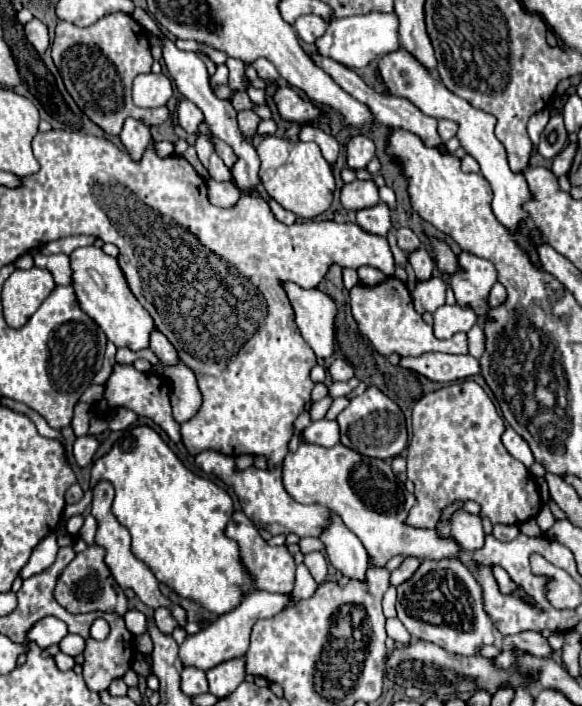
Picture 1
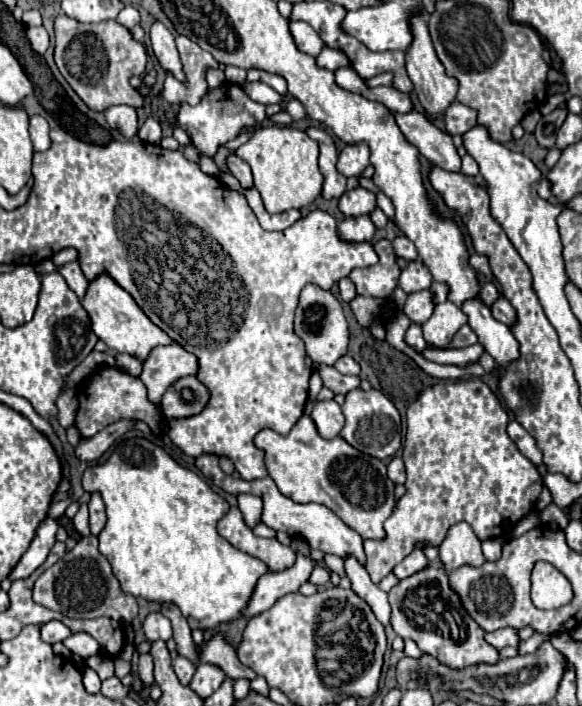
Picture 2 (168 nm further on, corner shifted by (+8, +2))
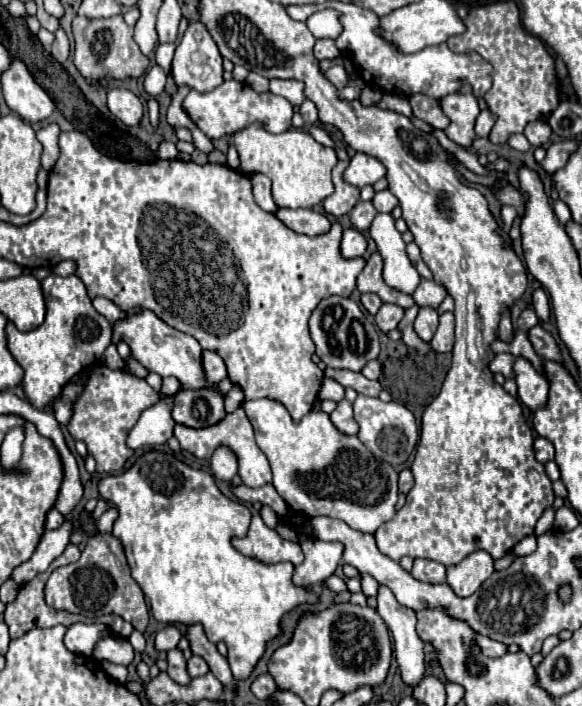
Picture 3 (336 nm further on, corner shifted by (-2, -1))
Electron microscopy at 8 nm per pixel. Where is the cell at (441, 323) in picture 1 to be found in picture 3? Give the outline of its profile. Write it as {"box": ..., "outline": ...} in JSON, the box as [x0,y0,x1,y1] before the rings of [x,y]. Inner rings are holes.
{"box":[430,312,454,352],"outline":[[[444,312],[440,316],[440,324],[430,346],[434,352],[452,352],[454,348],[454,314],[452,312]]]}

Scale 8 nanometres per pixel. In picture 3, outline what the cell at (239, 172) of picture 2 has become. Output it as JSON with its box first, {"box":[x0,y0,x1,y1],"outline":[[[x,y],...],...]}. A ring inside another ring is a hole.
{"box":[252,174,280,214],"outline":[[[254,174],[252,178],[252,184],[254,184],[254,198],[256,198],[256,202],[260,204],[260,208],[262,210],[266,210],[266,212],[270,212],[270,214],[274,214],[274,212],[278,212],[280,208],[278,208],[278,204],[274,202],[274,198],[272,198],[272,182],[268,180],[268,176],[264,176],[264,174]]]}

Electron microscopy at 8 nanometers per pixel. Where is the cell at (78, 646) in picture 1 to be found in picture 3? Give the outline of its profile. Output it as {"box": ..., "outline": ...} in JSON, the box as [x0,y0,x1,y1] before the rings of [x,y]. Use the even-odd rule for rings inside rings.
{"box":[94,636,134,666],"outline":[[[108,636],[108,638],[100,640],[100,644],[96,644],[94,658],[128,666],[134,660],[134,648],[130,646],[130,642],[126,638]]]}

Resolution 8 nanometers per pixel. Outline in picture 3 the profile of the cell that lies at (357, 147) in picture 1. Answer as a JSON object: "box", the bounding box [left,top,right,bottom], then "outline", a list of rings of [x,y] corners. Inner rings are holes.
{"box":[344,152,386,188],"outline":[[[356,152],[348,164],[348,168],[344,170],[344,182],[364,188],[364,186],[372,186],[374,182],[378,182],[380,178],[386,176],[386,168],[384,164],[368,154]]]}

